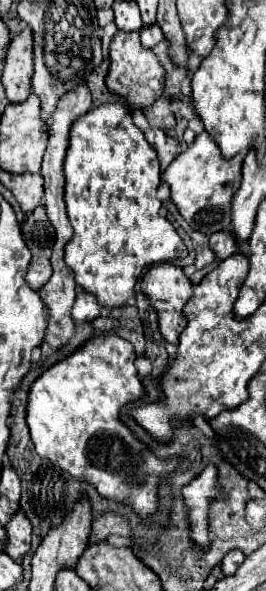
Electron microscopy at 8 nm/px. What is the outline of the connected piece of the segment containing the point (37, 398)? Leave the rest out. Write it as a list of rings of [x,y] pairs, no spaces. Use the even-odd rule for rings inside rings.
[[[93,336],[83,346],[75,350],[75,354],[69,354],[67,358],[55,362],[51,368],[47,368],[29,388],[27,398],[27,414],[25,422],[35,446],[35,452],[53,464],[57,464],[61,470],[69,472],[75,478],[87,478],[89,484],[97,488],[97,492],[105,498],[131,502],[135,512],[147,520],[151,512],[155,512],[157,496],[155,488],[161,478],[165,478],[169,472],[173,472],[181,460],[177,456],[169,460],[159,460],[153,456],[149,448],[145,448],[129,430],[119,422],[119,410],[135,402],[143,396],[143,384],[137,378],[135,368],[135,350],[133,346],[119,338],[119,336]]]

